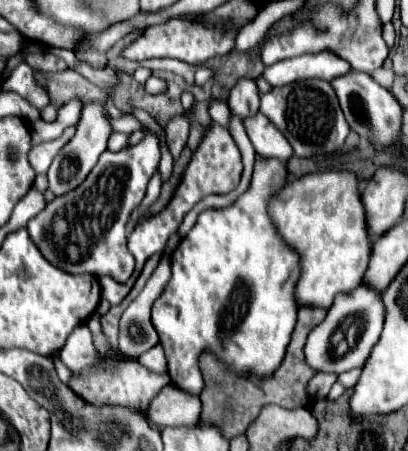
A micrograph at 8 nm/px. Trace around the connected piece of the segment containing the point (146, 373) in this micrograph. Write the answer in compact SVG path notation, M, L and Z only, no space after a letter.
M98 313L92 314L92 318L88 320L88 326L92 330L94 336L94 344L100 352L100 356L104 358L102 368L96 368L92 372L84 372L84 374L72 374L72 382L70 388L82 396L84 400L92 402L92 404L108 404L108 406L124 406L124 408L132 408L134 412L138 412L140 416L144 416L144 412L148 410L148 404L154 400L154 396L166 386L170 384L170 376L168 374L156 374L150 372L148 368L140 366L138 362L122 362L120 356L110 358L110 348L106 338L100 332L100 316Z

